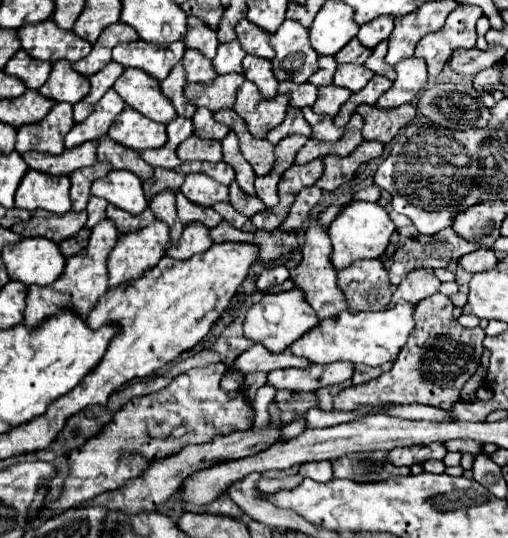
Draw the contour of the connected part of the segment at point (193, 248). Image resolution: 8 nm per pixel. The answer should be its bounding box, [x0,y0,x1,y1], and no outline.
[167,225,213,261]

